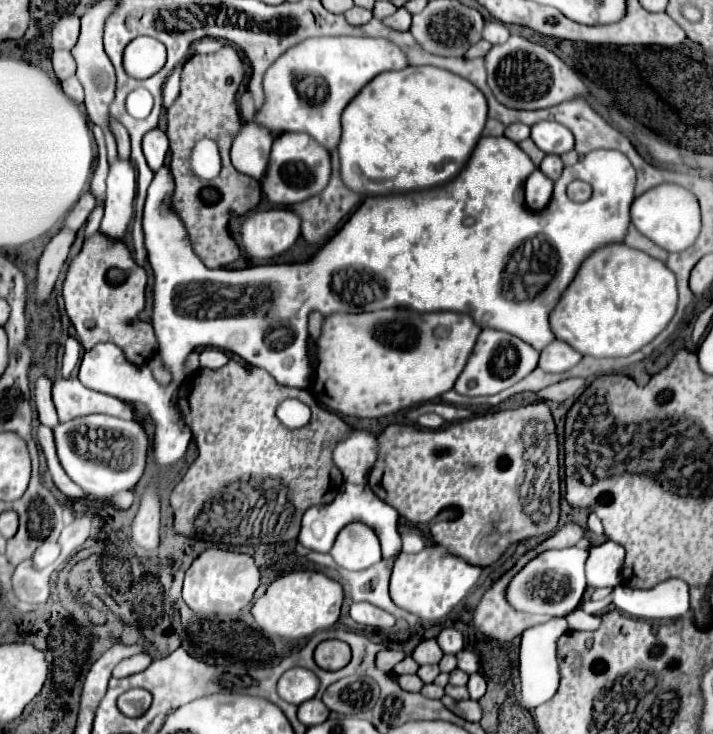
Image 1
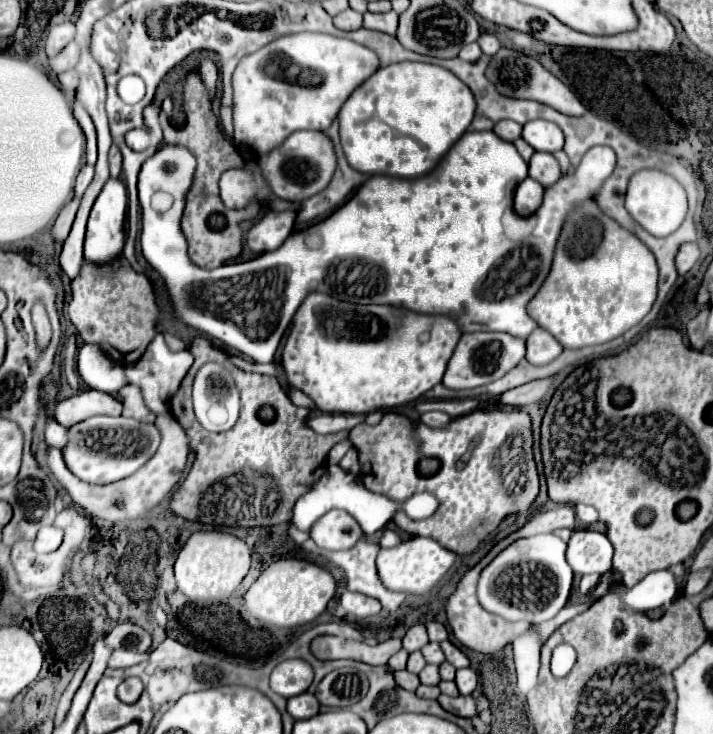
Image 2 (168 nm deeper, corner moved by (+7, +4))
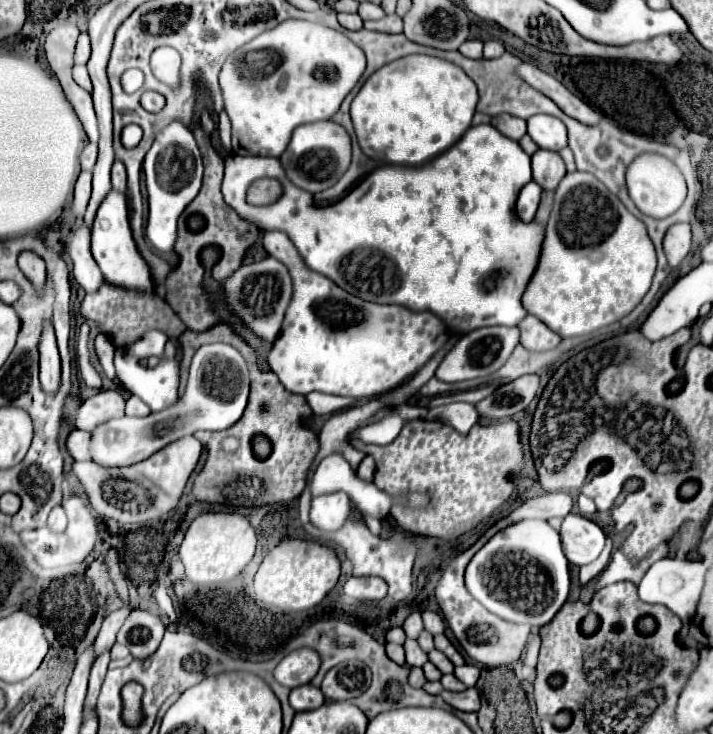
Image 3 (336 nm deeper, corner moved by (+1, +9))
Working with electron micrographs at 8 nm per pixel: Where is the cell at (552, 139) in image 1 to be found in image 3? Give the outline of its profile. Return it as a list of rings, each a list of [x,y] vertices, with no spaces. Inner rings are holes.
[[[532,115],[528,119],[528,135],[540,149],[560,151],[566,147],[566,127],[552,115]]]

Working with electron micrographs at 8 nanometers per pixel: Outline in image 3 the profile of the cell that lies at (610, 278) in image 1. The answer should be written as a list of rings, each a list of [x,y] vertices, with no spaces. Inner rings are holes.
[[[566,173],[556,187],[538,269],[522,305],[560,337],[586,335],[628,315],[650,289],[654,269],[656,251],[642,221],[594,175]]]

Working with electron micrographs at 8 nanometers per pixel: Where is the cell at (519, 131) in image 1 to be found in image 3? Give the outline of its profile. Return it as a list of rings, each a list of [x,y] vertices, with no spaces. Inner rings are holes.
[[[506,113],[496,115],[496,117],[492,117],[492,125],[502,135],[506,135],[506,137],[510,137],[514,141],[518,141],[520,137],[526,135],[526,121],[520,119],[520,117],[514,117],[514,115],[506,115]]]

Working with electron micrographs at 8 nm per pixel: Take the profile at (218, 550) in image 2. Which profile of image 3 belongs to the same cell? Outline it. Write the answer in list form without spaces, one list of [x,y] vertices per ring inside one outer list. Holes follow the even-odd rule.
[[[208,511],[198,515],[190,523],[178,553],[186,567],[186,577],[190,581],[214,583],[234,579],[254,557],[254,549],[256,549],[256,533],[244,515],[226,511]]]

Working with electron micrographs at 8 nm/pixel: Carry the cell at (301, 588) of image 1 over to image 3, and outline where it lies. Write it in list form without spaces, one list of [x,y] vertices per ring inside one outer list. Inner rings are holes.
[[[286,539],[270,549],[254,577],[256,599],[282,611],[306,611],[316,607],[340,577],[340,559],[334,549],[316,541]]]

